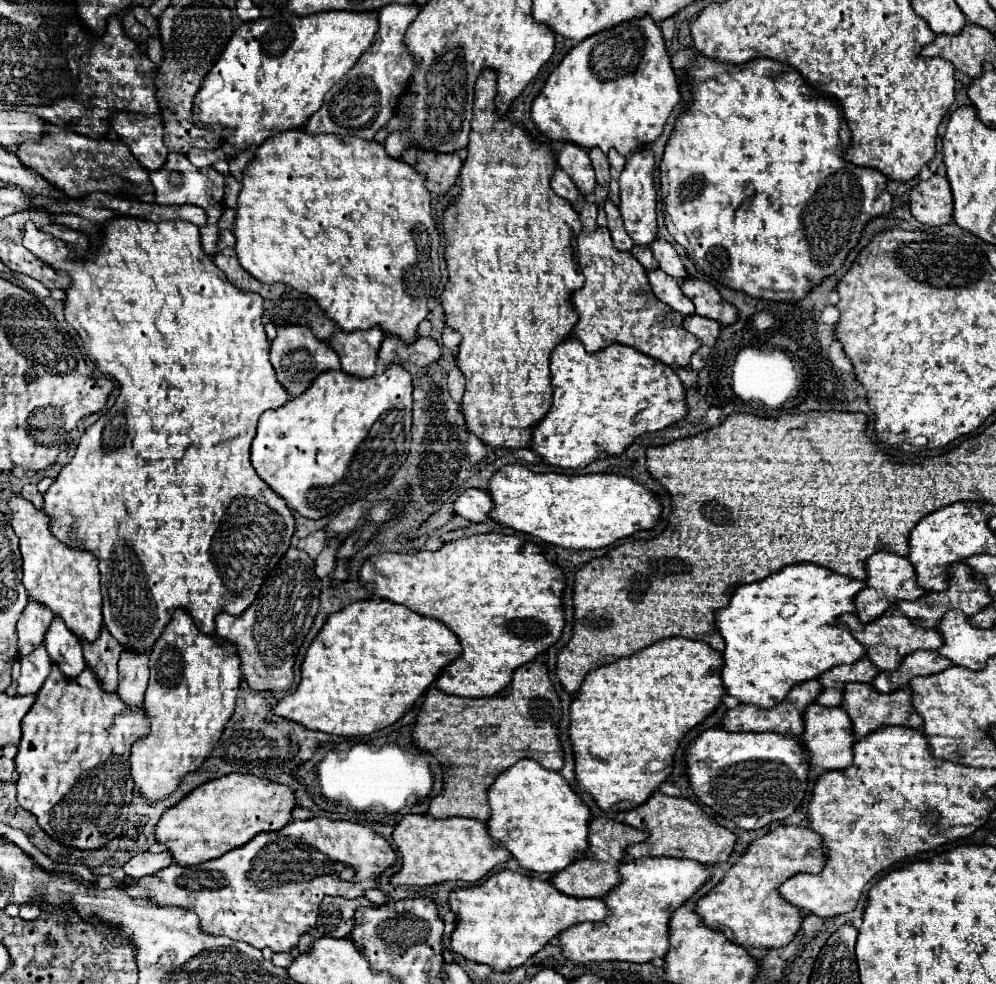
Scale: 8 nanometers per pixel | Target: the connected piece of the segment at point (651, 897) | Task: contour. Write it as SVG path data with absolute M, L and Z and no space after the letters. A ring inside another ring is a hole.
M641 857L633 861L623 861L617 867L619 871L619 885L615 885L607 895L601 899L609 907L609 915L597 923L577 923L575 927L567 927L557 935L559 949L563 957L573 963L589 963L589 961L631 961L631 963L649 963L659 961L669 951L669 933L667 923L671 913L681 907L709 877L711 871L707 865L687 859L671 859L671 857Z

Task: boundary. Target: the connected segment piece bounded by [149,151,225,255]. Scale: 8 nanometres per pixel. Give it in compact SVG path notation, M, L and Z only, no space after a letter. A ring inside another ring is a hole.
M171 151L161 169L149 171L149 181L151 181L153 189L155 189L155 201L159 205L191 203L191 205L199 205L199 207L203 207L207 211L209 223L205 227L201 227L201 239L203 239L203 249L207 251L207 255L215 255L215 245L217 245L217 239L219 239L217 221L219 221L219 217L221 217L223 209L225 209L225 205L223 205L223 175L219 171L215 171L215 181L213 181L209 171L197 169L183 153Z

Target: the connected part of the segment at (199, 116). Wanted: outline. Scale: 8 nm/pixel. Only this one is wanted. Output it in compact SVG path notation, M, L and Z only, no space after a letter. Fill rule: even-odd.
M323 11L313 15L285 13L243 23L229 39L217 65L207 73L197 97L193 119L199 125L219 127L225 141L235 147L255 147L273 137L273 131L303 127L321 107L325 93L349 73L359 55L371 45L377 33L377 11Z

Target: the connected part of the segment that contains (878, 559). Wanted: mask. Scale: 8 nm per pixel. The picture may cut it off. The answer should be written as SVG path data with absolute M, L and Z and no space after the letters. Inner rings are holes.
M879 551L875 555L871 555L865 563L865 571L867 571L867 579L865 579L865 589L861 589L855 597L855 615L859 617L859 621L869 623L871 619L877 619L889 605L907 599L907 601L915 601L919 599L925 591L919 589L917 585L917 577L915 577L915 569L911 567L911 563L895 553L887 553L887 551Z

